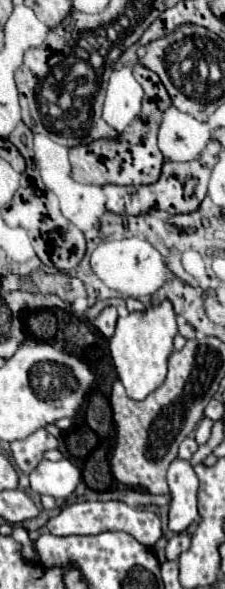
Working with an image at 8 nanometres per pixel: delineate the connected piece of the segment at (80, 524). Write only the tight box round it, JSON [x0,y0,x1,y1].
[47,501,161,547]

